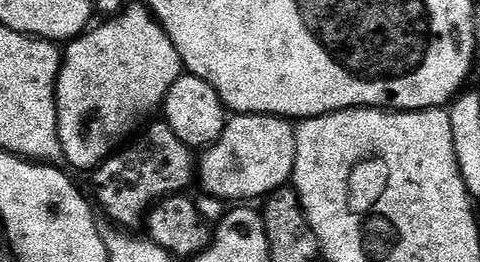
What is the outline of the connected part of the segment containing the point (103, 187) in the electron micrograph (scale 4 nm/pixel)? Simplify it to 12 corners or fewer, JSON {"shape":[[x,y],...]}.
{"shape":[[166,120],[93,171],[101,214],[142,227],[190,191],[197,158]]}

